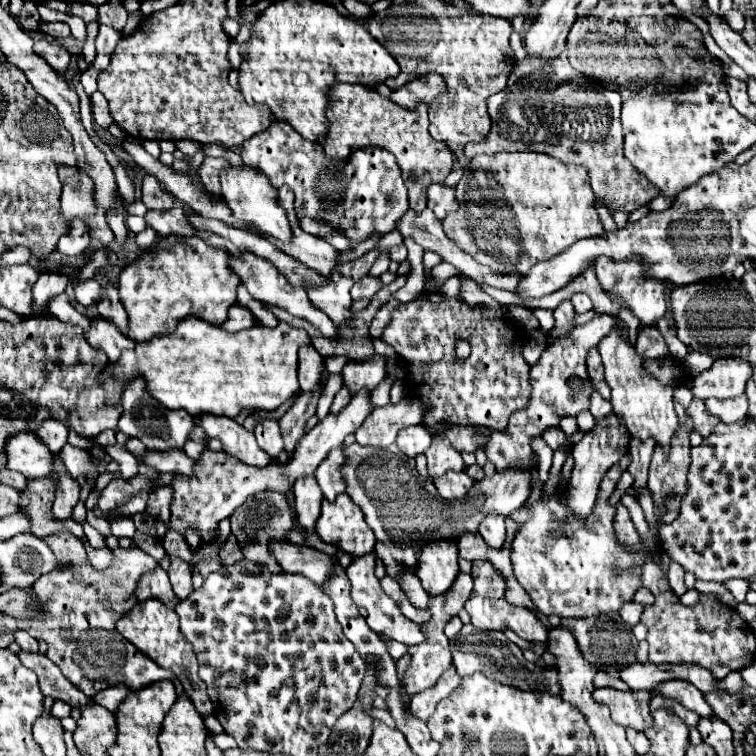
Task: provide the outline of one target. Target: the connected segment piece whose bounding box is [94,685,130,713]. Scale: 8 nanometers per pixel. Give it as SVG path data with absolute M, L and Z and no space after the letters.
M114 685L114 687L106 687L106 689L98 691L98 695L94 695L94 701L114 713L114 711L118 709L118 703L122 703L122 699L124 699L128 693L130 693L128 687Z

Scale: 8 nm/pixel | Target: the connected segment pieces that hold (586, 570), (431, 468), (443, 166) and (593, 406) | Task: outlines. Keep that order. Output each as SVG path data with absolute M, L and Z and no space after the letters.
M630 455L622 457L602 479L602 487L596 499L596 507L592 511L592 515L588 519L578 519L580 521L580 529L572 531L572 535L568 537L570 543L554 543L554 539L558 537L558 525L560 521L566 519L574 519L574 515L566 515L566 507L562 507L562 503L558 503L558 497L542 497L532 505L524 505L518 513L512 511L508 517L514 521L518 517L518 529L514 533L514 539L510 543L510 551L512 551L512 567L514 567L514 577L518 579L518 583L524 587L524 591L530 597L538 597L538 607L544 615L560 615L560 617L590 617L590 615L602 615L602 613L618 613L620 607L628 601L634 599L634 593L642 587L640 575L632 573L632 567L636 565L644 565L646 557L642 553L636 551L636 547L618 543L616 539L616 531L614 531L614 517L616 517L616 507L608 503L608 497L614 493L616 483L620 479L620 475L628 469L630 465Z
M434 437L434 443L426 449L424 455L428 457L428 475L430 477L440 477L446 471L462 471L464 469L462 455L446 439Z
M336 83L328 95L326 117L330 121L328 135L322 141L324 153L328 157L346 159L354 149L360 147L382 147L396 155L396 161L402 169L402 179L408 187L410 209L416 213L426 209L426 189L430 183L440 183L450 173L452 151L442 141L434 141L428 133L428 105L418 103L414 111L404 111L388 97L372 91L370 87L354 83Z
M592 391L592 395L590 395L590 411L592 411L594 417L602 417L602 415L610 413L612 407L610 407L608 401L604 401L604 399L598 395L598 391Z

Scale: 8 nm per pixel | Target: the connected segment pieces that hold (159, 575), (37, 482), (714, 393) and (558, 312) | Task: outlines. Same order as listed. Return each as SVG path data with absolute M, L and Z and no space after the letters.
M156 567L154 571L146 573L144 579L142 579L142 589L154 597L154 599L160 599L162 603L166 603L168 607L174 607L178 603L172 587L170 587L170 579L168 579L168 573L162 569L162 567Z
M54 477L46 479L30 479L24 487L22 507L20 511L30 517L30 533L38 535L40 539L58 533L52 515L52 501L54 501Z
M740 357L716 359L710 369L696 375L692 395L700 399L736 397L744 393L750 377L752 377L752 365L748 361Z
M566 299L562 301L556 309L554 309L554 319L556 319L556 325L554 325L554 335L560 335L560 333L568 333L574 325L572 325L572 319L574 319L576 311L574 311L574 305Z

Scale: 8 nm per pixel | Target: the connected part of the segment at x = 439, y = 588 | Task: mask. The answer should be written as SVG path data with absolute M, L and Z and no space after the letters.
M438 539L438 543L422 547L416 575L428 595L446 593L452 587L458 571L458 539L454 539L454 543L450 543L450 539Z

